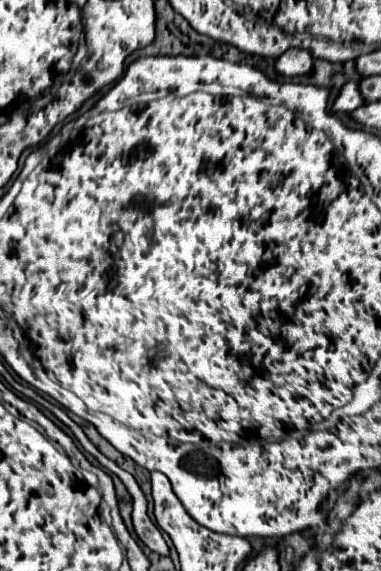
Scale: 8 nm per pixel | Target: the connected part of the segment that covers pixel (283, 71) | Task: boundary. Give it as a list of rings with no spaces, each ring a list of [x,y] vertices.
[[[289,49],[275,61],[275,71],[283,77],[307,75],[313,67],[313,55],[307,49]]]

